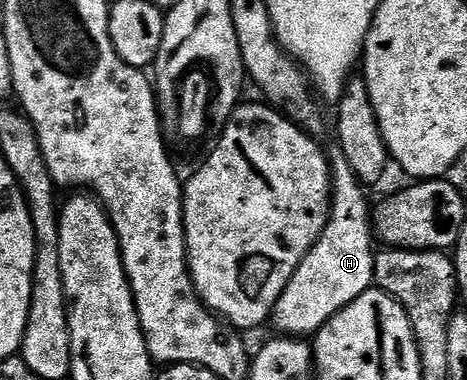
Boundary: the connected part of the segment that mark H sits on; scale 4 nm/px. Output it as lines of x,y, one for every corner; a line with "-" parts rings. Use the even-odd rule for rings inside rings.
331,147
328,151
332,192
330,219
274,307
272,323
286,337
313,336
338,311
371,290
374,283
376,243
372,238
372,203
366,200
367,188
356,177
352,165
348,165
348,157
344,157
341,147

